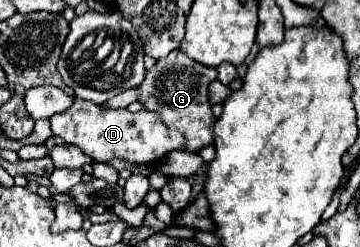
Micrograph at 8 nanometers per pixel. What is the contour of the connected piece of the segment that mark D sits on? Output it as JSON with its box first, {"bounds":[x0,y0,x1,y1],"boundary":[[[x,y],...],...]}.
{"bounds":[50,99,184,165],"boundary":[[[76,99],[68,111],[52,117],[50,123],[52,123],[52,133],[56,137],[80,147],[94,161],[104,161],[104,163],[118,157],[130,163],[154,165],[160,159],[164,159],[170,151],[184,149],[184,137],[176,129],[168,129],[160,121],[160,117],[148,111],[130,113],[126,109],[102,109],[100,105]]]}

